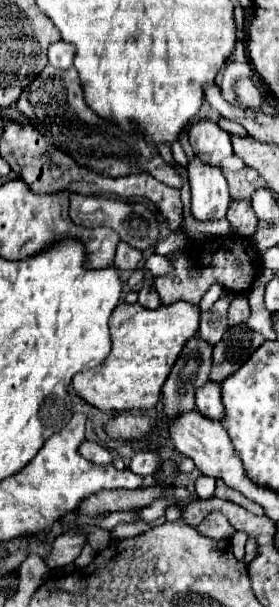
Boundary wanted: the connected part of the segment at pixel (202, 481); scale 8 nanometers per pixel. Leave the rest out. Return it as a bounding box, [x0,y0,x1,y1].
[196,476,214,498]

